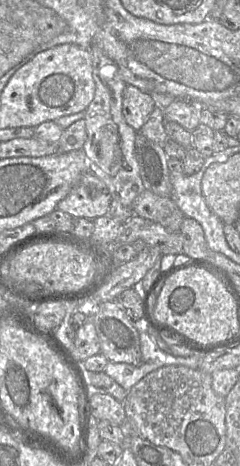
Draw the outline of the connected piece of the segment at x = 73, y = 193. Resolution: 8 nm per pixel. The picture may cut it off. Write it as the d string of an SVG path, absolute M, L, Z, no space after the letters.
M90 170L85 172L57 209L77 218L94 220L107 214L112 196L106 184Z

